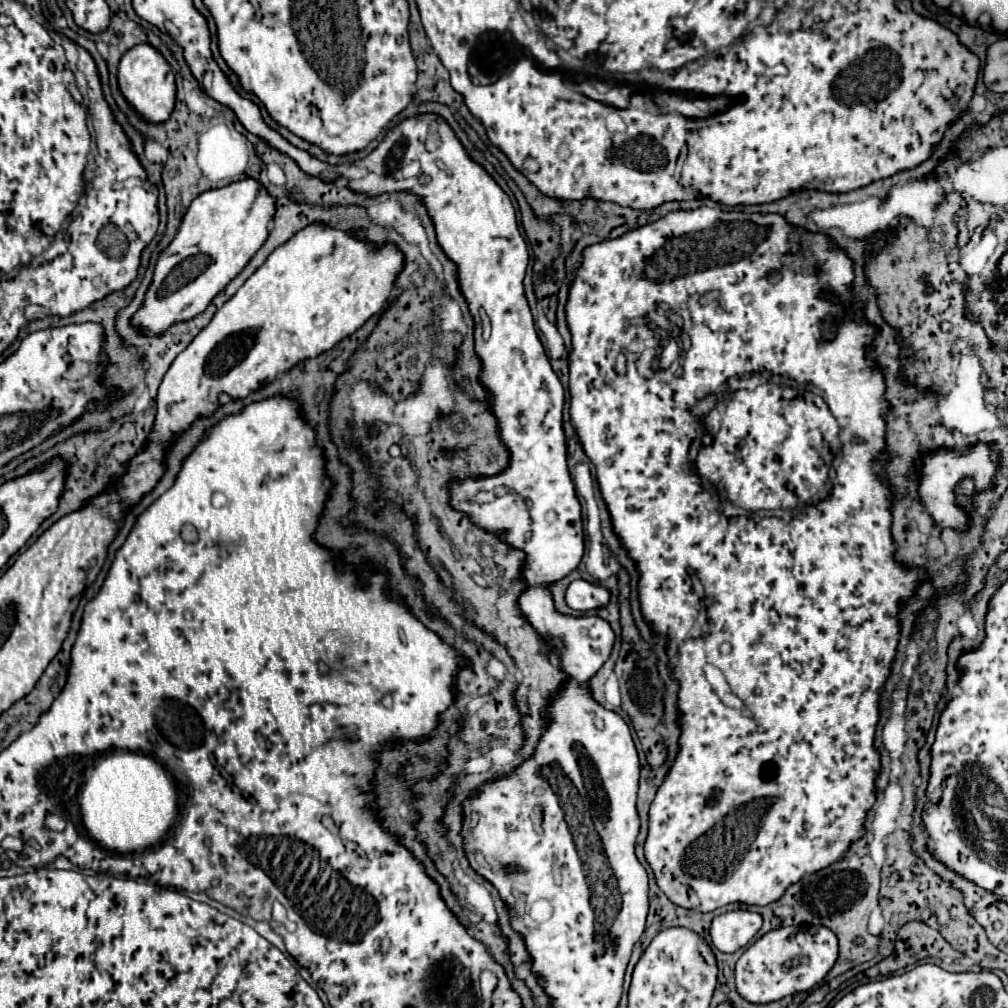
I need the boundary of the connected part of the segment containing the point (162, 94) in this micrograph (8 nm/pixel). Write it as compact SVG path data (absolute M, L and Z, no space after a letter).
M139 44L125 52L125 56L119 62L119 74L117 74L119 90L129 102L129 106L147 122L151 124L163 124L169 114L173 112L175 104L175 76L165 62L165 58L149 44Z

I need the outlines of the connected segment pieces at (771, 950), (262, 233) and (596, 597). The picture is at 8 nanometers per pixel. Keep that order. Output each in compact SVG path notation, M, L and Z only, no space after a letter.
M785 926L773 930L761 936L753 948L747 948L737 960L737 992L753 1004L767 1004L797 992L809 992L833 968L837 954L837 936L825 926L807 926L805 930L801 926Z
M251 178L199 194L191 202L171 244L159 254L153 280L141 308L131 316L131 324L145 336L157 336L169 330L173 322L187 322L201 314L263 246L273 212L273 200Z
M573 580L565 592L565 602L573 610L593 610L609 602L609 592L587 580Z

